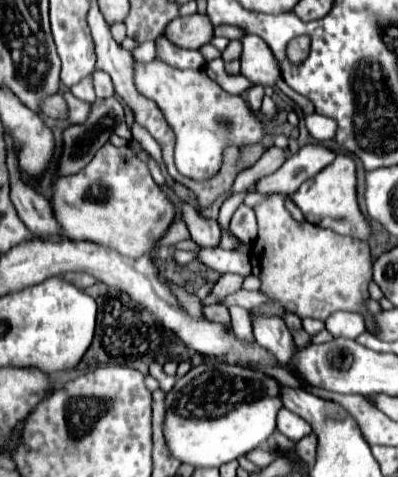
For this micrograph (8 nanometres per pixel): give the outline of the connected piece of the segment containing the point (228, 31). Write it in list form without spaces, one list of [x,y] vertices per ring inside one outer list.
[[[218,25],[214,27],[216,35],[220,37],[228,37],[228,39],[242,39],[246,35],[246,31],[242,27],[234,27],[234,25]]]

